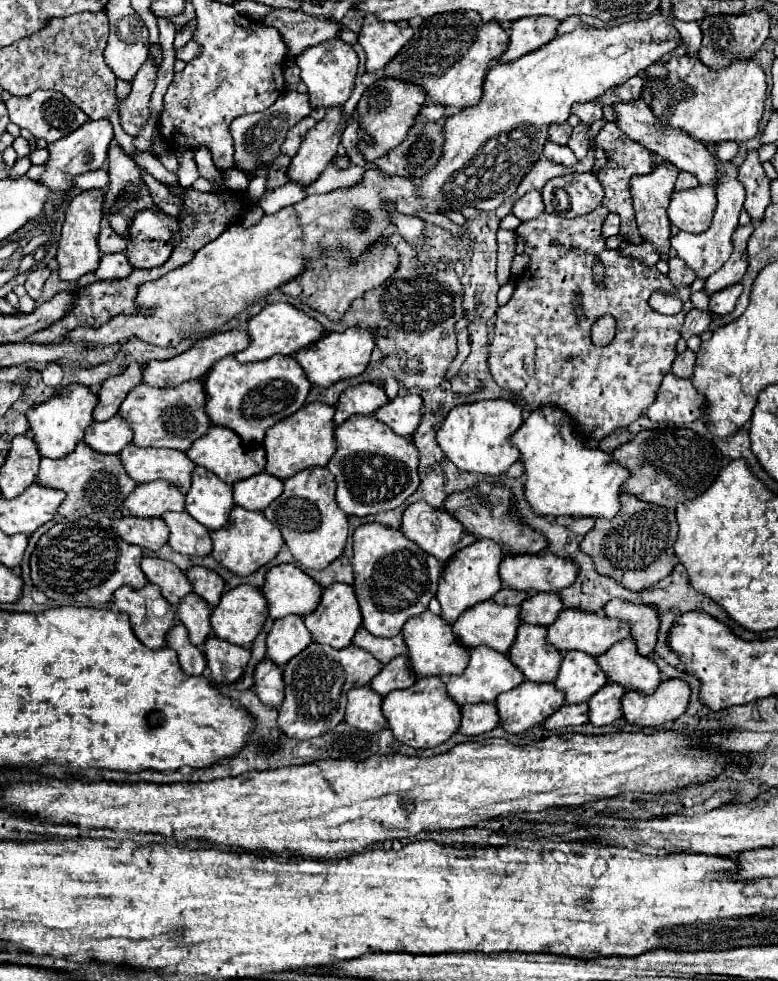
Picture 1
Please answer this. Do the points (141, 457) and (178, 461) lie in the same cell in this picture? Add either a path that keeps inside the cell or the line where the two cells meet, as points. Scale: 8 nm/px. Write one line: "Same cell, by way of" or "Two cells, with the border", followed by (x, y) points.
Same cell, by way of (159, 463)

